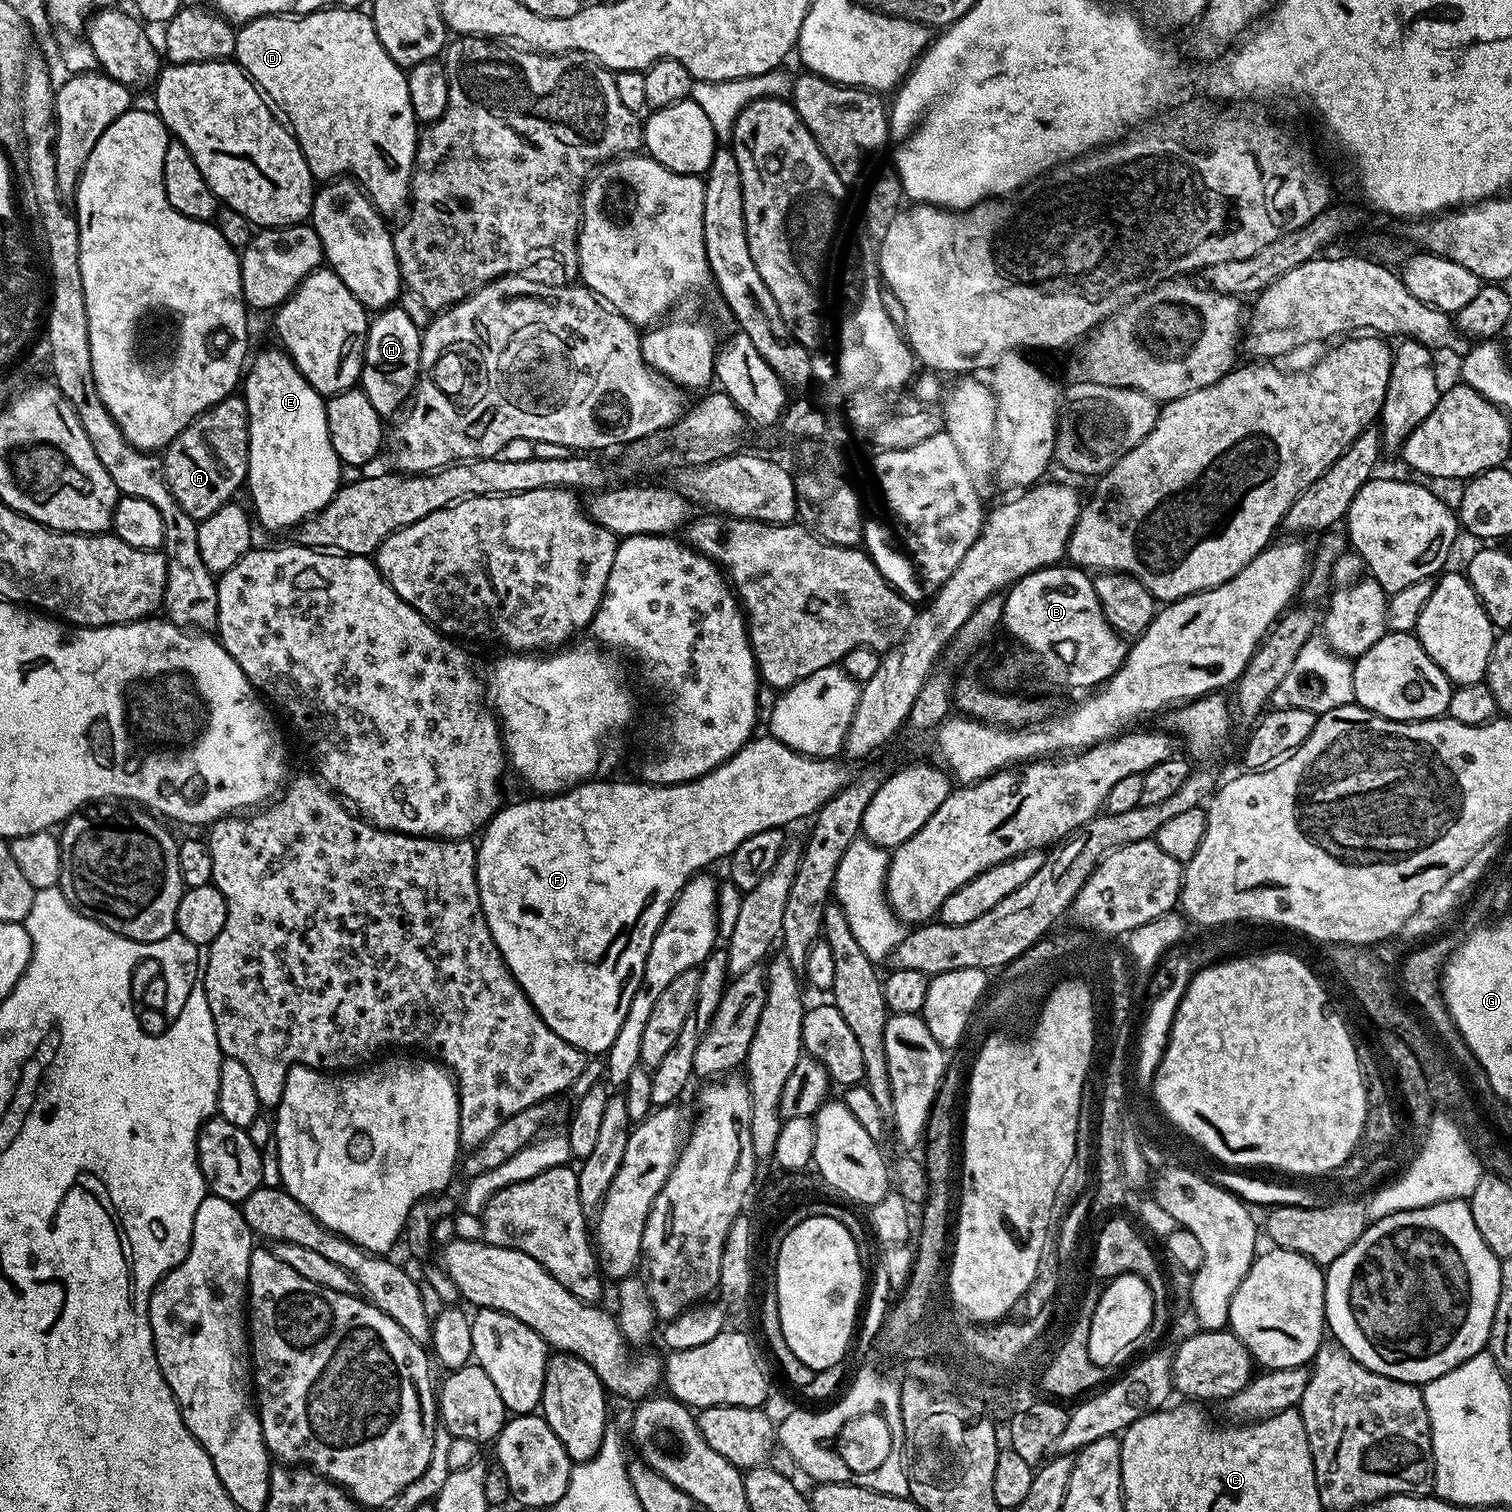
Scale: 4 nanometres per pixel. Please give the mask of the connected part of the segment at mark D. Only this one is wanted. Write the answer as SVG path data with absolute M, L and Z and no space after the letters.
M333 6L321 8L319 12L303 14L277 14L274 16L259 16L257 20L250 20L243 25L236 34L235 63L239 64L244 72L252 79L252 83L279 111L284 111L283 119L287 127L295 136L306 162L310 166L313 177L320 182L328 182L333 178L348 177L356 181L382 214L396 212L405 207L410 200L412 187L412 167L416 161L416 142L418 139L418 121L414 114L414 106L410 106L410 90L405 69L400 68L386 50L382 50L382 42L378 42L378 34L374 30L374 22L367 11L360 12L356 8L342 8Z

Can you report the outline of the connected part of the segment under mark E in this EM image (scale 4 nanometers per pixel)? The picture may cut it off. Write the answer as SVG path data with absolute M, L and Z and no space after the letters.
M279 347L276 348L268 348L256 357L253 355L250 367L242 380L242 395L248 411L246 492L252 495L251 507L258 524L260 519L261 526L269 528L272 532L278 531L279 528L291 530L303 520L321 512L332 501L337 488L341 487L341 462L336 457L336 451L328 437L328 409L325 397L316 392L310 382L306 382L304 375L296 369L292 357Z

